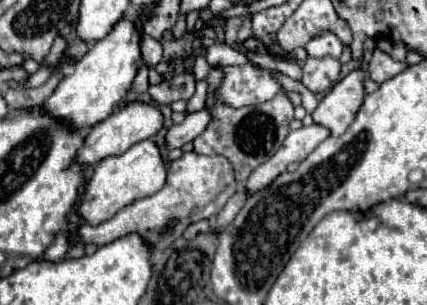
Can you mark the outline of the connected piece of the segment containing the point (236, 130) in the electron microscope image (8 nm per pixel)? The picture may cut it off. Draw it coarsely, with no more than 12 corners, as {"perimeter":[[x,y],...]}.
{"perimeter":[[212,67],[212,119],[194,151],[226,157],[244,183],[282,147],[294,119],[284,91],[256,107],[214,101]]}

